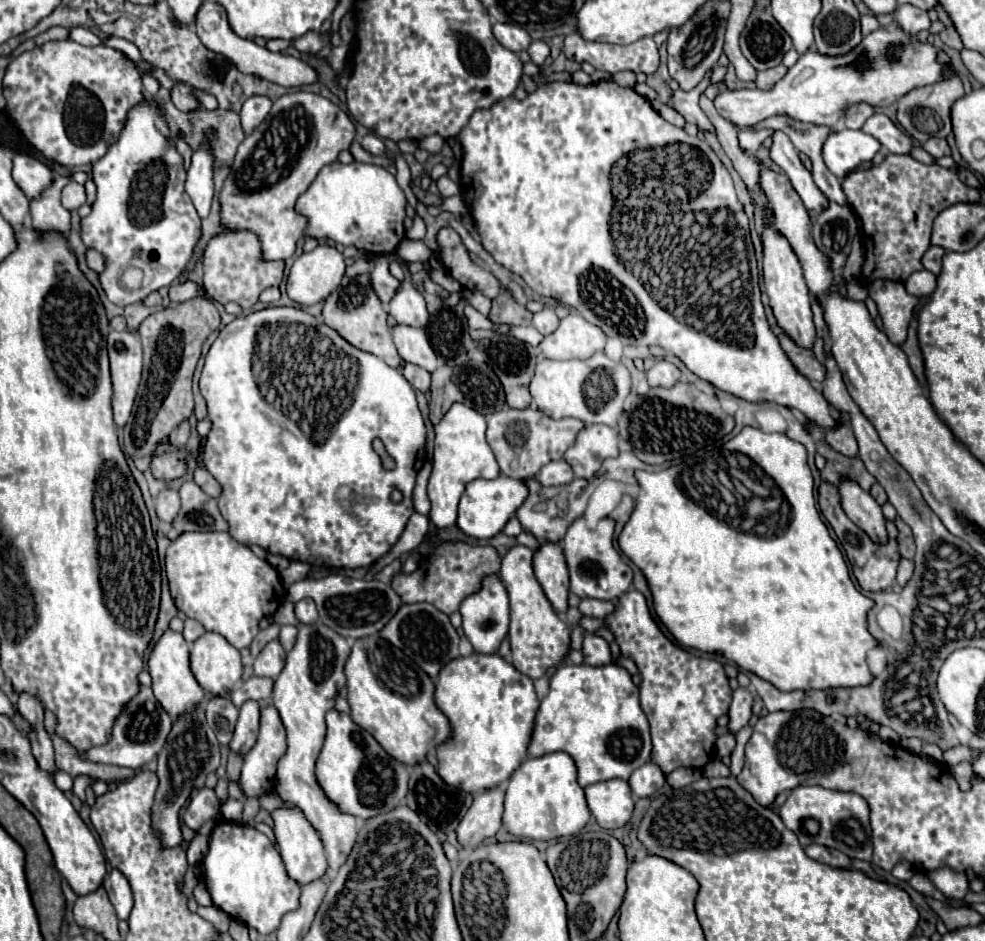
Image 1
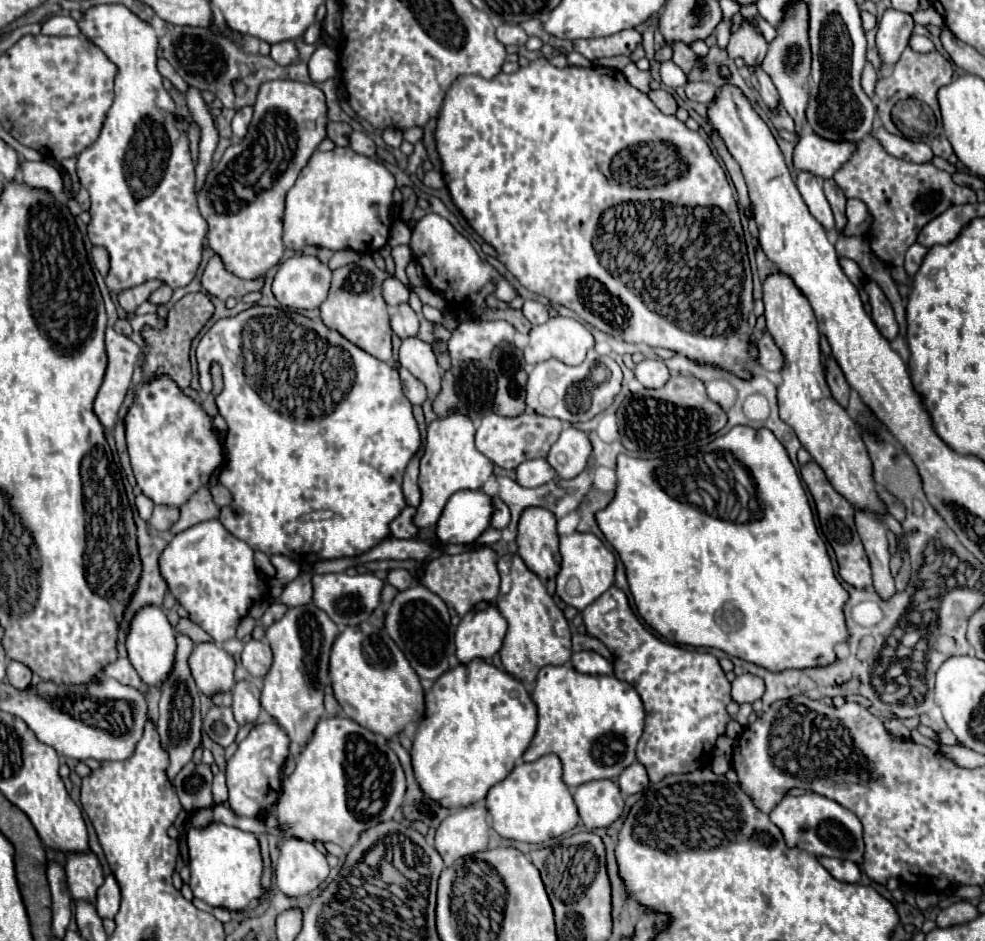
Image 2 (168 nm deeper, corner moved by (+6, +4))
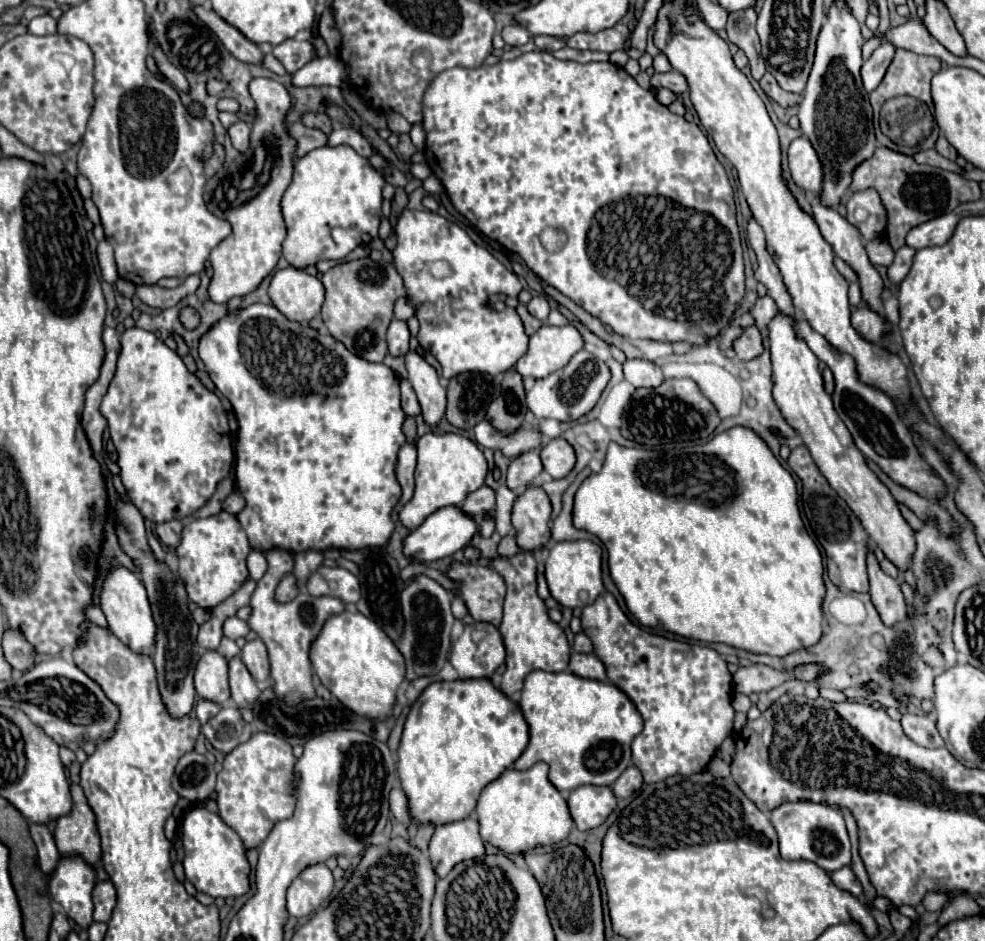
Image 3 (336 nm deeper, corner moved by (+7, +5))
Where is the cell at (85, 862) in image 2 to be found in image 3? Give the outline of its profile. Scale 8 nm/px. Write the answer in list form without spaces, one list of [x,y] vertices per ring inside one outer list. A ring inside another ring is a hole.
[[[71,784],[73,810],[61,816],[55,826],[55,842],[61,856],[81,856],[89,866],[101,860],[101,844],[95,826],[95,816],[85,800],[79,784]]]

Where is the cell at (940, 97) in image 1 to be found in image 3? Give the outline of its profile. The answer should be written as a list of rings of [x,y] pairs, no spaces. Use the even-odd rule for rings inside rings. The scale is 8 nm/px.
[[[897,48],[897,54],[883,78],[883,82],[869,94],[875,114],[879,114],[885,100],[895,96],[913,96],[923,100],[931,112],[934,104],[931,97],[931,78],[941,72],[941,60],[935,56],[919,56],[909,50]]]

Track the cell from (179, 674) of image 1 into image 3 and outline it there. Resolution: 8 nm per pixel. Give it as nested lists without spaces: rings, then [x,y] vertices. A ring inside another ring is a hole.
[[[115,568],[103,582],[101,592],[101,610],[107,616],[109,630],[135,654],[153,654],[157,626],[153,620],[153,612],[149,606],[149,598],[143,582],[125,568]]]

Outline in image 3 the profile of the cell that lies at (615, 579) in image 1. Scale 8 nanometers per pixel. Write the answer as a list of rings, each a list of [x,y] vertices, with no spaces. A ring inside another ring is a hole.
[[[563,540],[555,542],[555,546],[549,552],[547,564],[545,564],[545,578],[551,590],[551,596],[567,608],[583,608],[587,604],[593,604],[599,592],[603,590],[601,580],[601,546],[591,540]]]

